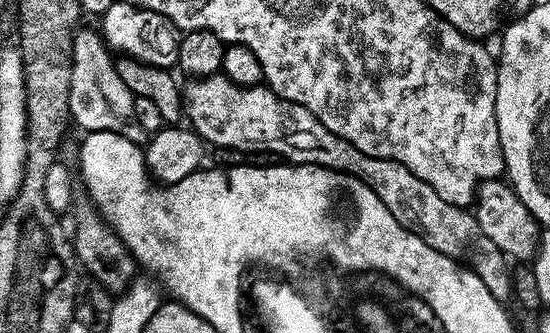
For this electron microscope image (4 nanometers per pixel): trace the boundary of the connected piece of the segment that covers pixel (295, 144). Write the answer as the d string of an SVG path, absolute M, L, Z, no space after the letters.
M224 73L194 77L187 83L190 84L187 87L185 84L182 91L184 115L192 130L207 144L215 143L218 147L231 147L234 151L275 151L278 157L293 164L310 163L314 167L327 167L333 171L355 175L360 181L364 181L364 185L368 185L368 189L376 193L376 197L380 197L380 201L384 201L392 217L396 217L396 221L400 221L400 225L407 231L422 238L432 249L436 249L436 253L444 253L448 258L457 259L465 264L469 270L476 273L476 277L480 277L480 281L484 281L492 297L503 301L511 298L512 267L508 262L508 256L492 243L491 238L484 235L483 229L480 229L474 215L467 208L448 205L440 197L440 193L432 189L432 185L420 181L420 177L413 175L404 165L391 159L377 159L360 153L360 149L356 149L351 143L329 131L313 113L304 109L304 105L296 105L280 97L265 85L242 87L238 83L233 83Z

